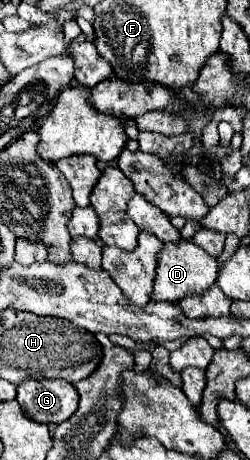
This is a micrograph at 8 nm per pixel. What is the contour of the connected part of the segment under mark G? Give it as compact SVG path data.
M25 380L19 384L17 402L31 420L61 424L77 410L79 394L65 380Z

